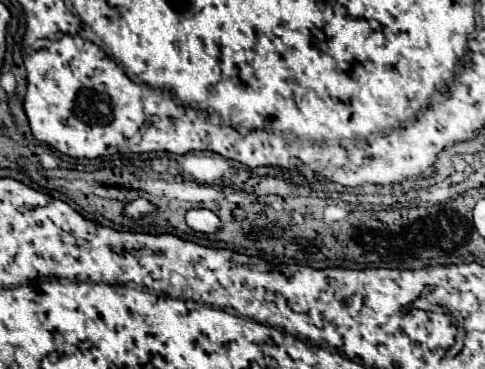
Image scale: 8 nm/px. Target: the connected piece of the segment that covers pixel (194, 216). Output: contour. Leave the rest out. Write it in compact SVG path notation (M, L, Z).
M189 209L185 221L197 233L217 233L221 229L219 217L215 217L215 213L209 209Z

